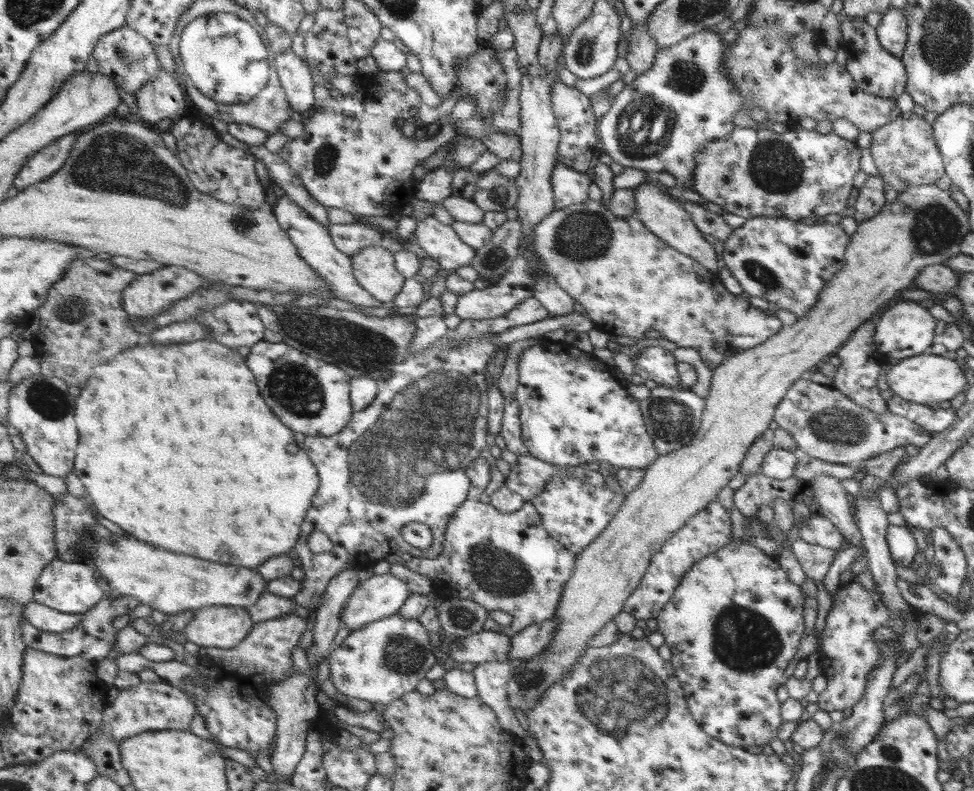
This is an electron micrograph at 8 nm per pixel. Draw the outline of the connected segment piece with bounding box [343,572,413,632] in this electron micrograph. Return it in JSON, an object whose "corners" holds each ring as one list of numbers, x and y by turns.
{"corners":[[377,574,355,590,351,600,345,606,345,626,353,632,361,630,371,622,379,622,399,614,407,600,411,598,411,590,405,580,399,580,393,574]]}

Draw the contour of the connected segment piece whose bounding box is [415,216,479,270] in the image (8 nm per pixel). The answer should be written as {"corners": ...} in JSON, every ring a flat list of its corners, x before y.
{"corners":[[435,216,417,224,415,236,415,242,419,242,421,248,447,270,459,270,479,262,477,248,463,242,453,226,437,220]]}

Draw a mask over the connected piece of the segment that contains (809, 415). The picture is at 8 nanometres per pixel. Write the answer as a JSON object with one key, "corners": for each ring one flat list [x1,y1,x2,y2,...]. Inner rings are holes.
{"corners":[[795,380,789,386,785,396,775,406,773,426,787,430,795,440,797,450,803,450,805,454,823,462,845,466,857,466,867,458,887,454,903,444,923,448,929,442,929,432,915,422,891,412,877,416,861,406,855,406,831,386,821,386,811,380]]}

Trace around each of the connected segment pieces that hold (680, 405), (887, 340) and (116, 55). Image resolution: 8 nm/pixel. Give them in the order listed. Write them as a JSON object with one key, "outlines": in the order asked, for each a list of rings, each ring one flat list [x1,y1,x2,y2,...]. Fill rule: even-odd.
{"outlines":[[[657,384,657,388,651,388,649,396,639,402,639,410,643,414,641,418,645,422,645,430,651,436,651,440,653,440,659,456,661,456,661,454,667,454,671,450,685,446,687,442,691,442,693,434,701,426,701,414,705,410,705,398,699,398,691,390,677,390,677,388,667,388,667,386]],[[893,302,891,306,885,306,877,316,875,316,875,336,873,336,873,342,875,342,875,348,879,350,881,356,885,358,901,358,901,360,907,360,907,358,915,358,923,352,929,352,929,348,933,346,935,342,935,324,937,320,931,318,929,310,915,304,915,302]],[[125,24,123,28,113,30,107,36,99,38,99,42,95,46,95,52,93,52,93,58,99,62,99,70,105,76,107,74,115,76,115,80,119,80,119,86,125,92,133,92,133,94,137,90,141,90,149,80,155,80,157,78,157,70,161,68,161,64,157,60,157,54,153,52,153,46,147,40,147,36,139,34,129,24]]]}

